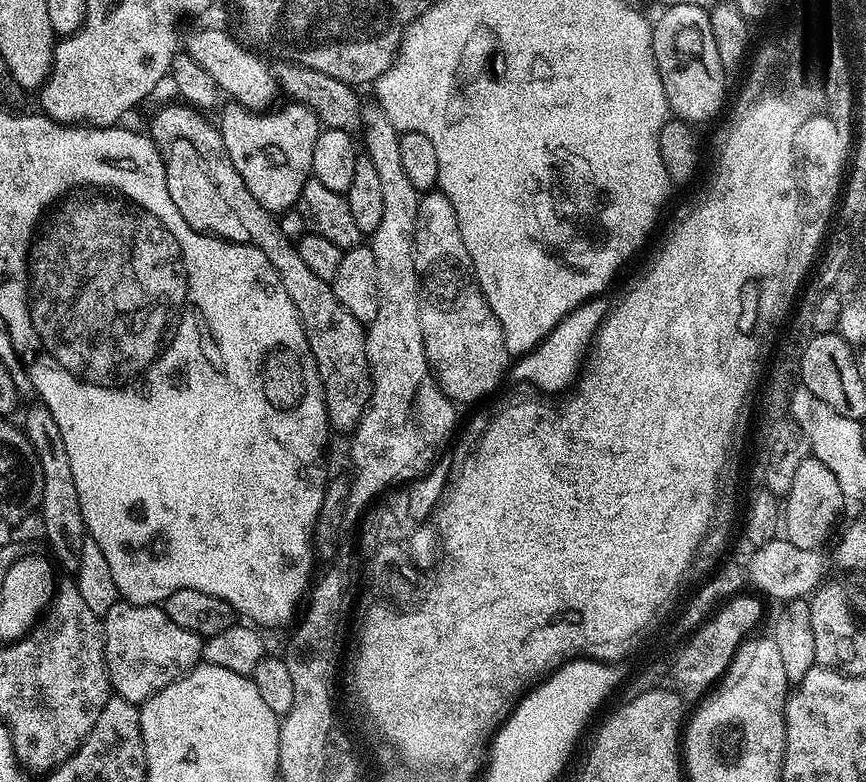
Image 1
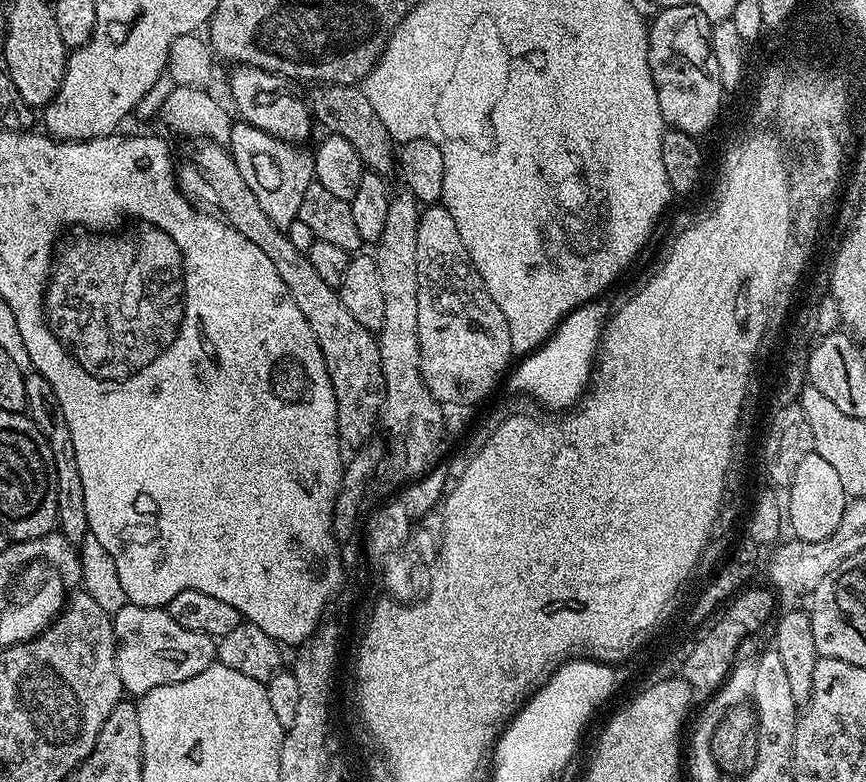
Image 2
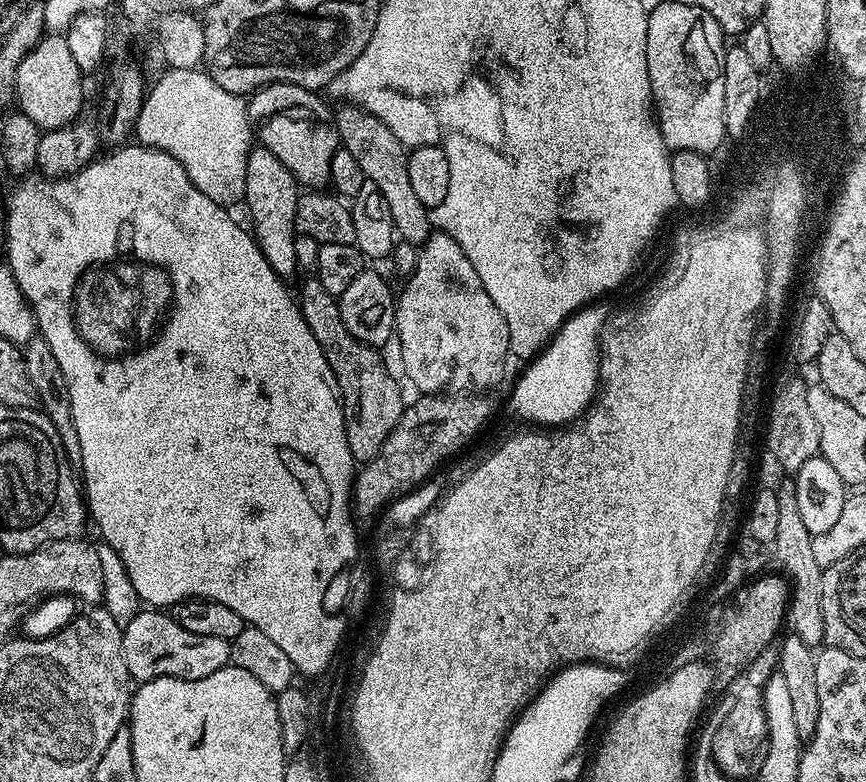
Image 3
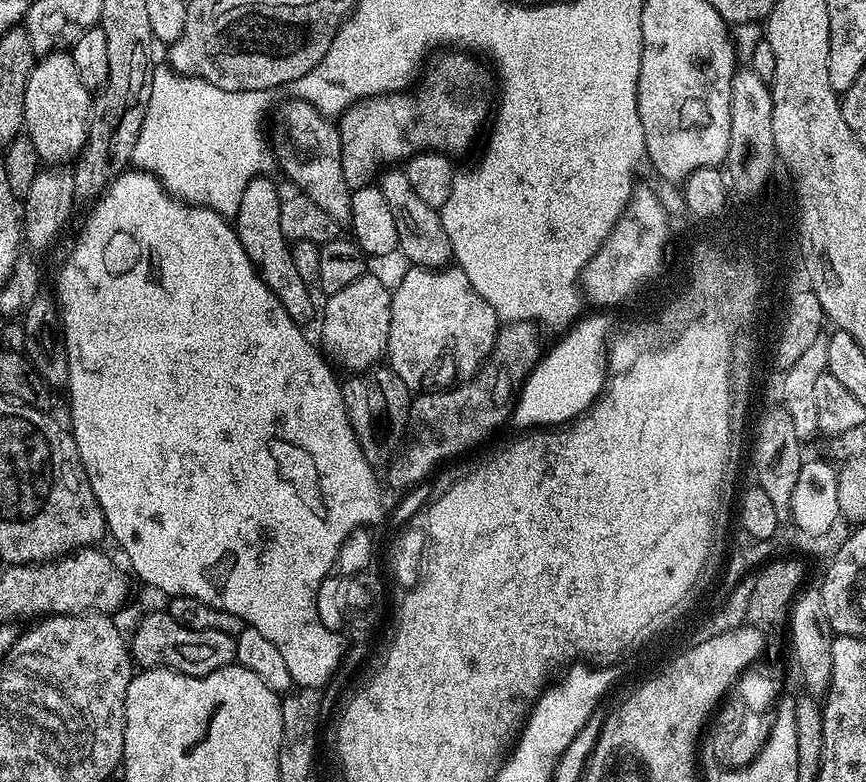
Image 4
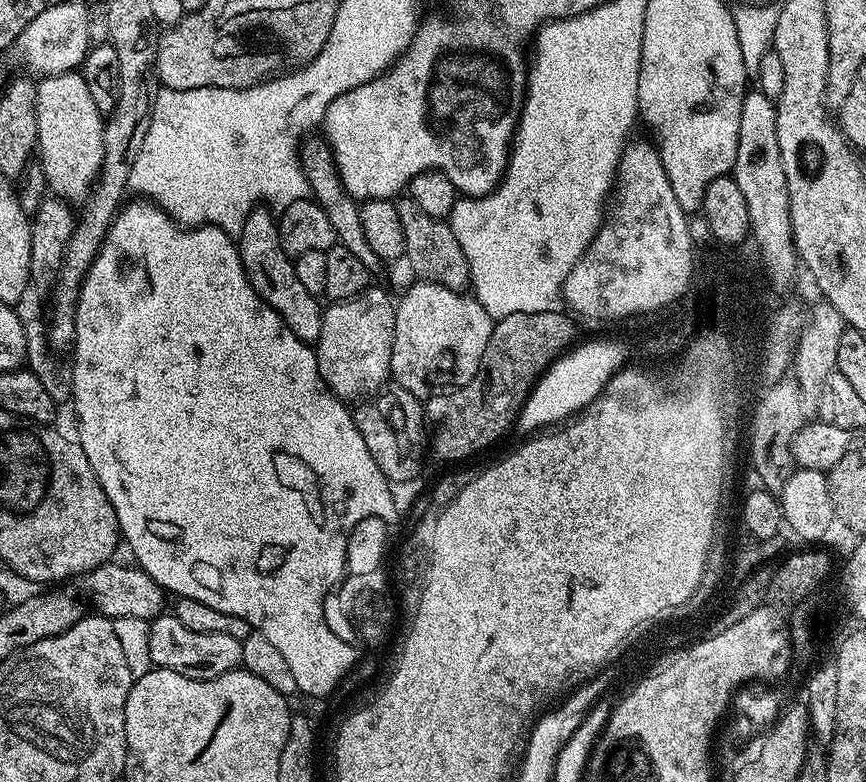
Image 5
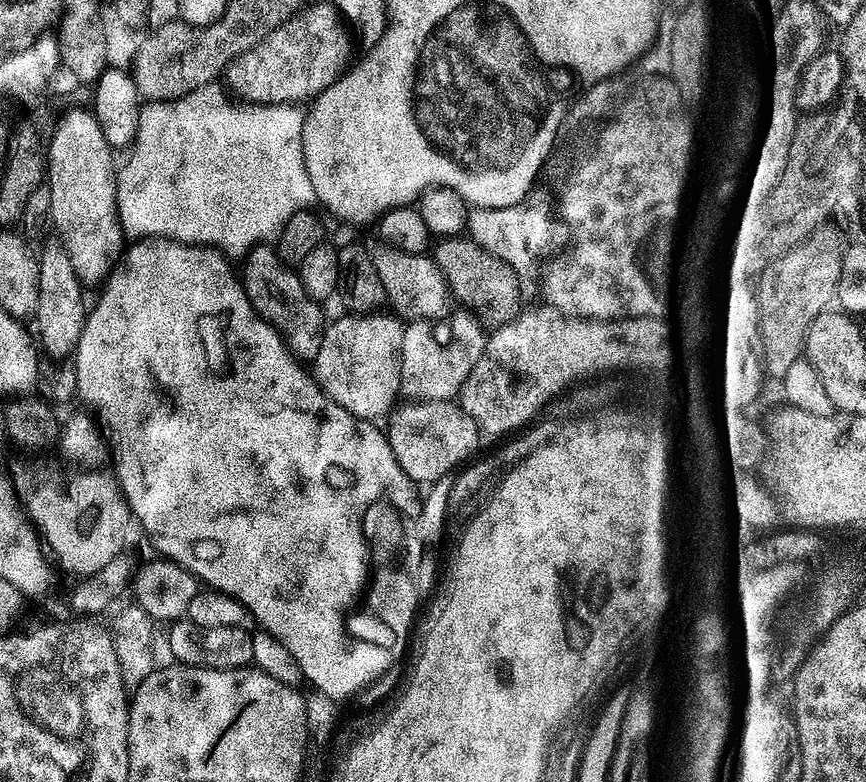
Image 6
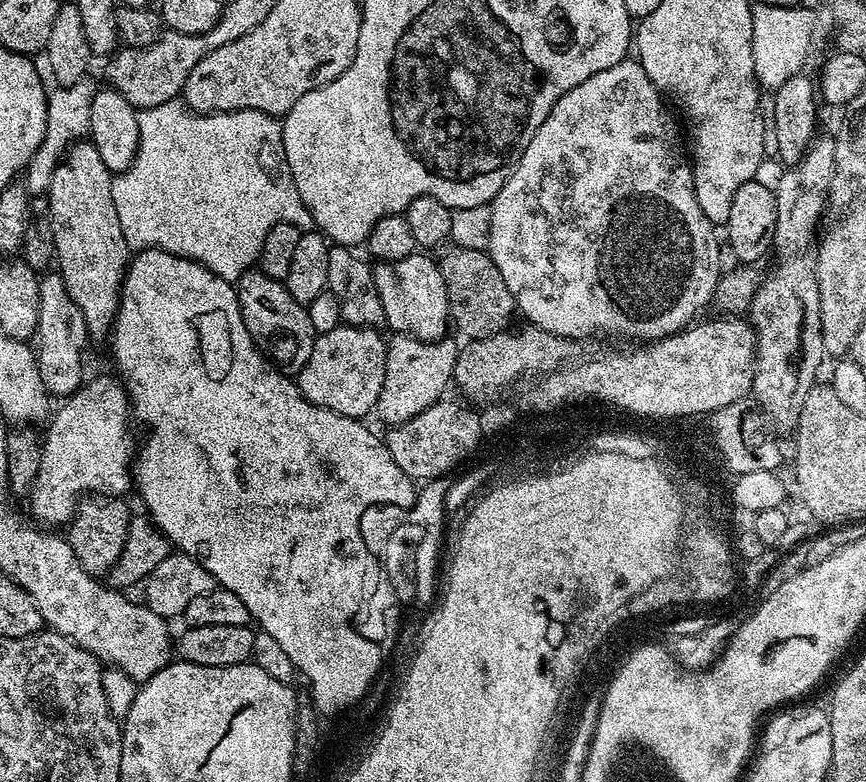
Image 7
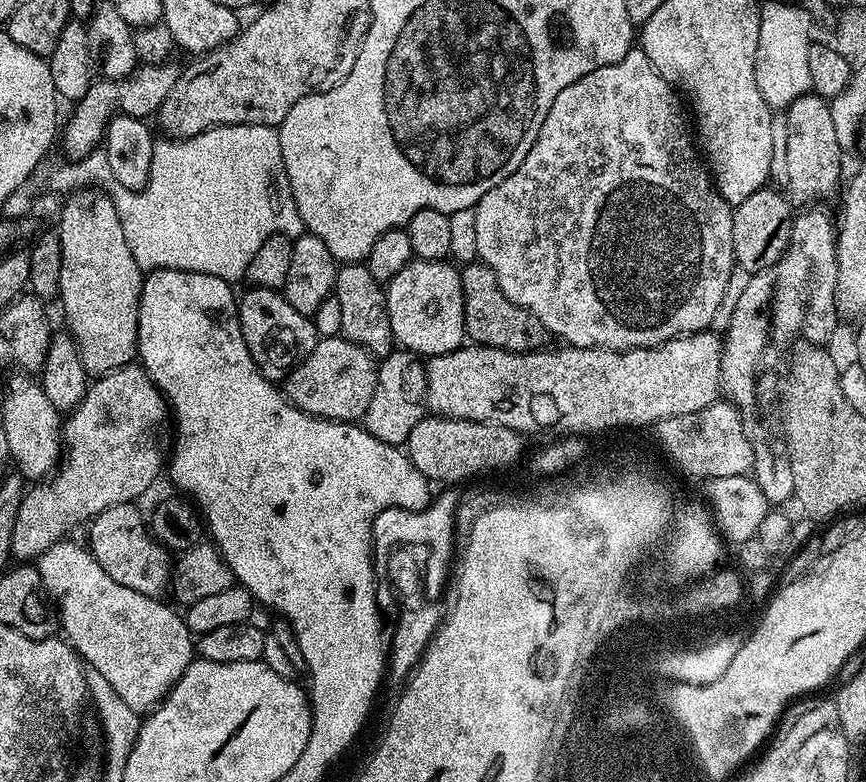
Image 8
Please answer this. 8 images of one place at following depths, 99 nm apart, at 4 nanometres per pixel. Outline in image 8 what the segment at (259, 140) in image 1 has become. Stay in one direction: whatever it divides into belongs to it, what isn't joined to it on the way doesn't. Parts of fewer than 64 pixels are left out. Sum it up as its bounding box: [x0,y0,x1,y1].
[238,287,318,378]

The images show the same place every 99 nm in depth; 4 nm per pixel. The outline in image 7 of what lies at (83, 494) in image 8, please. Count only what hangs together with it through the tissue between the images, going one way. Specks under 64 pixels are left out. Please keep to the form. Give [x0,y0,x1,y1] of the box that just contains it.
[26,375,134,530]

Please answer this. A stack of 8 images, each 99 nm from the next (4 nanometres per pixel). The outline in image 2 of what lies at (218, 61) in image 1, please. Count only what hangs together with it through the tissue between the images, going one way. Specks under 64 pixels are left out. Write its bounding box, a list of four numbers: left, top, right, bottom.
[228,66,314,145]

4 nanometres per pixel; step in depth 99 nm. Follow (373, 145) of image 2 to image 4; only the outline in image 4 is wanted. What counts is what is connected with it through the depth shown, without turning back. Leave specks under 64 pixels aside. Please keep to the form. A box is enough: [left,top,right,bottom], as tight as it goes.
[378,167,452,268]

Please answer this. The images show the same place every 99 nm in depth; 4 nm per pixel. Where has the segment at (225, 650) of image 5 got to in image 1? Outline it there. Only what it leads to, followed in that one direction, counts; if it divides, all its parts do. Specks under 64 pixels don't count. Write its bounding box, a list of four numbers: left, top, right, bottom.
[102,602,201,704]

